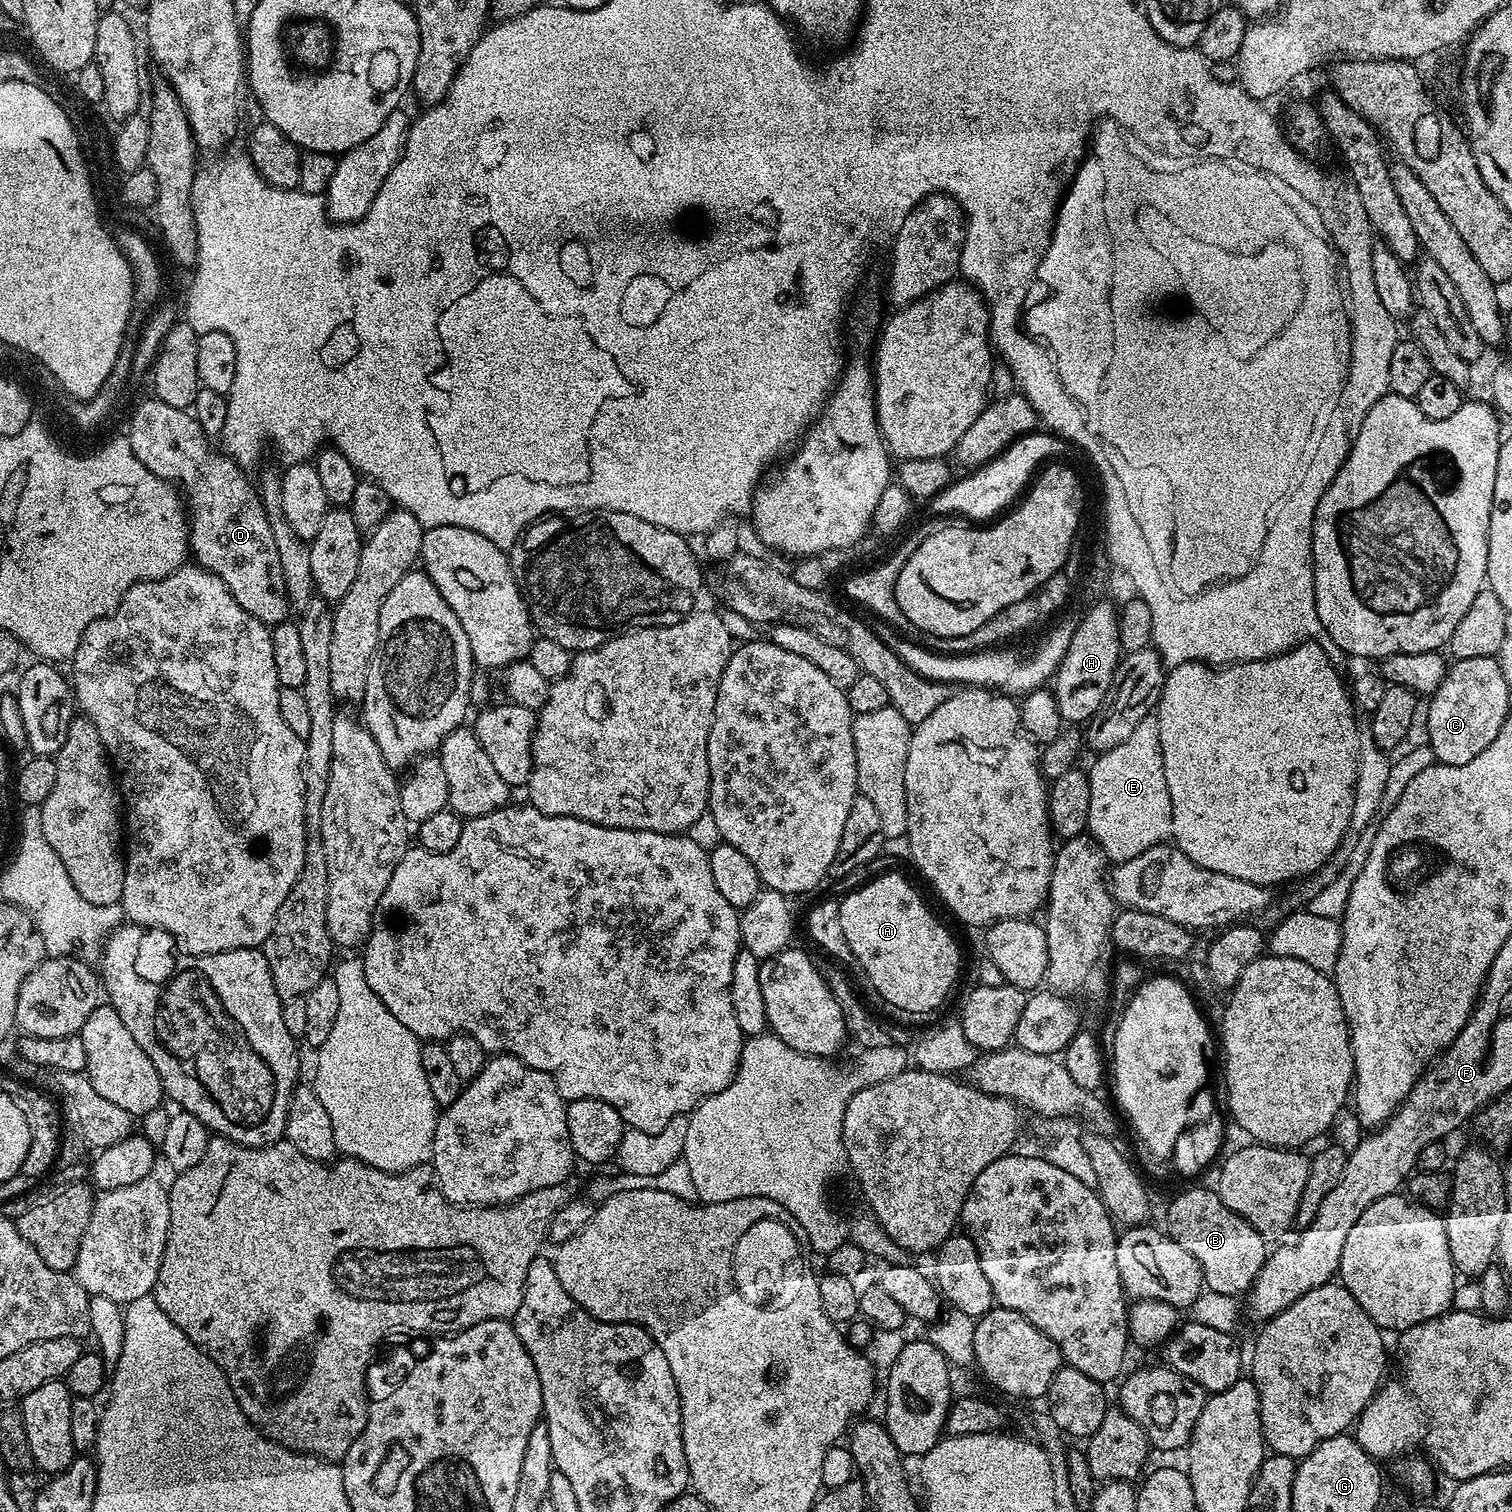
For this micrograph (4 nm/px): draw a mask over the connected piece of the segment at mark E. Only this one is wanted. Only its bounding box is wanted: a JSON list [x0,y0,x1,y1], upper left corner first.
[1087,715,1172,862]

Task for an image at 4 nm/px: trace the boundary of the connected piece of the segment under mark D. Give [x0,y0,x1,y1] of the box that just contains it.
[126,398,290,626]

